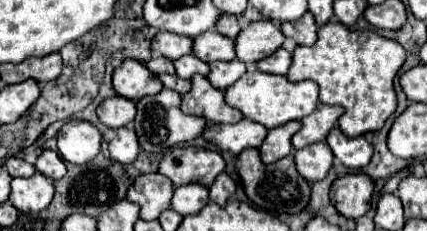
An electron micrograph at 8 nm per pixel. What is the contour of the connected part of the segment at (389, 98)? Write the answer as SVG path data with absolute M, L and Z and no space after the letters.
M331 21L319 29L319 37L311 47L297 47L289 67L289 81L311 79L319 85L319 99L325 105L341 105L345 113L339 117L339 129L357 137L367 131L379 131L397 109L393 79L405 63L405 51L399 43L381 37L375 31L349 29L339 21Z

